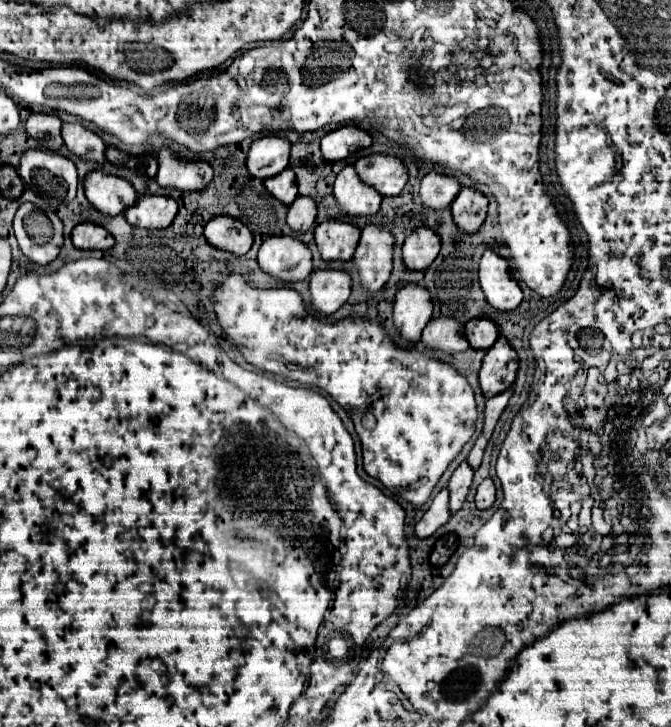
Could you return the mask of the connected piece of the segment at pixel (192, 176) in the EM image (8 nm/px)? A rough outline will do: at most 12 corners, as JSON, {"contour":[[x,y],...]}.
{"contour":[[159,152],[157,184],[181,192],[207,188],[207,162],[185,162]]}

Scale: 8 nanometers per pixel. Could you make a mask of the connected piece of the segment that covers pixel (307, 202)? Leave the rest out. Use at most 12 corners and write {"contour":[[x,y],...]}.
{"contour":[[297,196],[289,206],[287,224],[295,232],[313,228],[317,206]]}

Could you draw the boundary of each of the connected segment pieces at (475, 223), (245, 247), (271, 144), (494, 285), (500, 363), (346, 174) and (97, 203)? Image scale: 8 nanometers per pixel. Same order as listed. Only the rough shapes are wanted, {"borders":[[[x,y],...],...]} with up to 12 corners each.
{"borders":[[[463,188],[451,204],[455,226],[475,234],[487,198]],[[217,216],[205,226],[213,248],[243,256],[253,246],[245,224]],[[263,136],[247,154],[247,172],[267,180],[289,164],[291,144]],[[491,250],[479,260],[479,284],[497,310],[523,300],[507,260]],[[501,336],[479,370],[485,398],[505,392],[519,358]],[[353,166],[335,180],[339,208],[351,218],[373,218],[381,194],[365,186]],[[91,172],[83,186],[91,206],[119,216],[137,202],[119,176]]]}

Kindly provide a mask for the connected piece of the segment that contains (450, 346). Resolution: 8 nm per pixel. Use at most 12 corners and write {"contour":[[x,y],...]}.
{"contour":[[431,320],[421,342],[427,350],[457,354],[469,348],[463,324]]}

